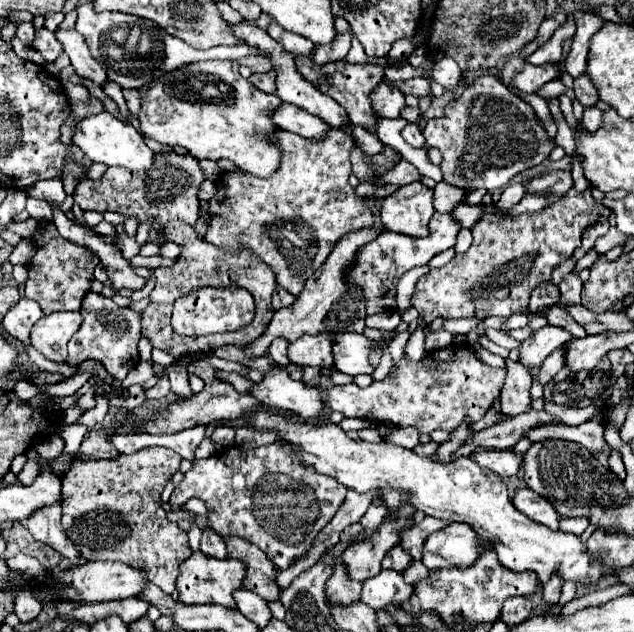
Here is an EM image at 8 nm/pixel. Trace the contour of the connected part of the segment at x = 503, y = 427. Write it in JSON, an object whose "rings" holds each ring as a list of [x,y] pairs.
{"rings":[[[529,410],[529,412],[525,412],[525,414],[521,414],[521,416],[515,416],[515,418],[507,418],[507,420],[501,420],[501,422],[497,422],[495,426],[491,426],[491,428],[485,428],[485,430],[481,430],[481,432],[477,432],[475,436],[473,436],[473,442],[469,442],[469,444],[465,444],[455,456],[453,456],[453,460],[455,458],[459,458],[459,456],[467,456],[467,454],[471,454],[475,448],[499,448],[499,450],[511,450],[515,444],[517,444],[517,440],[519,438],[523,438],[525,436],[525,432],[529,432],[529,428],[535,428],[535,426],[541,426],[541,424],[553,424],[553,422],[561,422],[557,416],[553,416],[553,414],[549,414],[549,412],[545,412],[545,410],[541,410],[541,412],[537,412],[537,410]]]}

